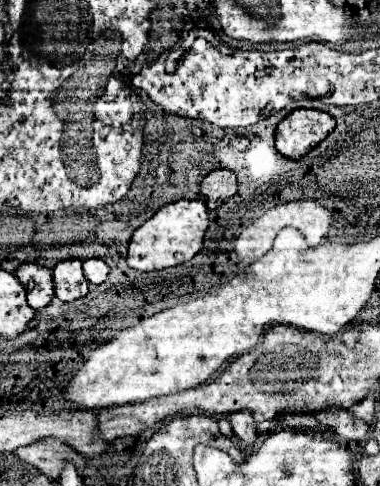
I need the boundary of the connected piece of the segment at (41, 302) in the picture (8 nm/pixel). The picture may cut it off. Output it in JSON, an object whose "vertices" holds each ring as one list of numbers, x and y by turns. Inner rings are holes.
{"vertices":[[22,264,18,268,18,280,28,292,28,304,34,310,48,306,54,298,54,280,52,270,38,264]]}

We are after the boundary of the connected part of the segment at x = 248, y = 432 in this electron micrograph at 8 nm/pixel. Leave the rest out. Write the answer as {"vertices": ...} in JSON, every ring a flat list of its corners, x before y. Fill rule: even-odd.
{"vertices":[[242,410,242,412,234,412,228,416,230,418,230,424,232,424,232,430,236,434,238,440,246,442,246,444,254,444,256,438,258,438,258,428,256,428,256,422,250,414,250,410]]}

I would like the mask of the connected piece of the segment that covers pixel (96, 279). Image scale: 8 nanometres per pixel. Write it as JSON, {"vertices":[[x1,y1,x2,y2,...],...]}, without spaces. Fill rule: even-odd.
{"vertices":[[100,258,84,260,84,274,86,274,86,278,88,278,92,284,96,284,96,286,102,284,102,282,106,280,108,272,110,272,110,268,108,268,108,264,106,264,104,260,100,260]]}

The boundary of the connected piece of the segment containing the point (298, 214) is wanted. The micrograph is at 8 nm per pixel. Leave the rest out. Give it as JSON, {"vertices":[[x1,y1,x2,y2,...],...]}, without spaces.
{"vertices":[[298,200,298,202,288,202,284,206,278,206,274,210,268,210,264,216,260,216,258,220,254,220,252,226,248,226,238,238,236,238,236,246,234,246,234,252,238,254,238,260,240,264,252,264,256,262,260,256,264,256,270,248,272,248,272,240,276,238,276,234,282,230,282,228,296,228,300,230,300,234,308,240,308,246,318,246,322,238,326,238,326,232,330,228,330,220,332,220,332,214,328,208,324,208,322,204,314,202,314,200]]}

